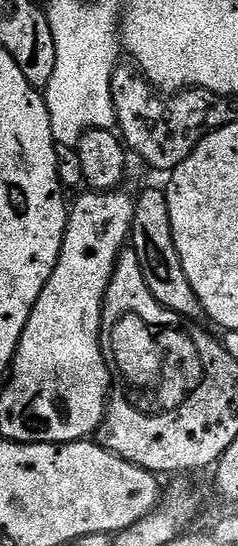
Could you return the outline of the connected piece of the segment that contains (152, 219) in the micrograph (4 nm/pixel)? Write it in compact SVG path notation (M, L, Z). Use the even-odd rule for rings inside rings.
M162 187L147 188L134 201L135 213L129 244L141 262L141 274L145 274L145 286L149 286L149 294L153 294L153 298L157 298L161 306L186 316L189 320L198 321L204 315L204 310L197 298L197 290L193 290L189 278L185 278L185 270L173 242L173 222L169 222L166 191Z

